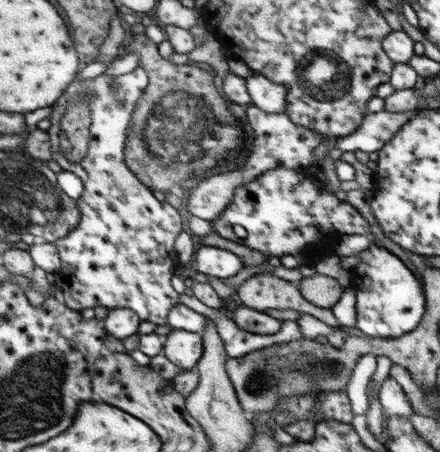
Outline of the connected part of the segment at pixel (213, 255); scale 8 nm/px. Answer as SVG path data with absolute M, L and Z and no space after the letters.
M200 246L194 253L194 261L191 266L198 273L226 279L236 275L244 264L238 259L237 255L227 249Z

